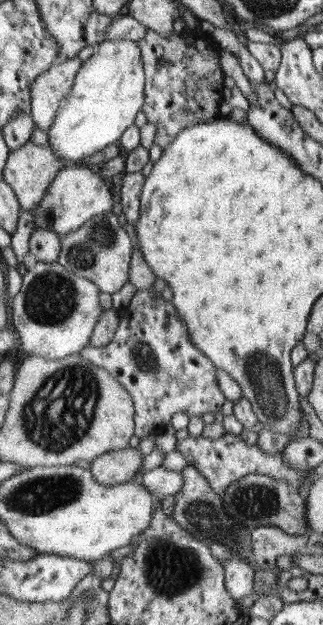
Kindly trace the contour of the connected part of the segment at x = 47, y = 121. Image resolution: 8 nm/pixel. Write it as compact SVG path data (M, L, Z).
M79 57L60 59L51 68L38 76L34 85L30 86L31 118L37 128L47 133L55 115L59 112L59 105L73 90L74 79L83 66Z

